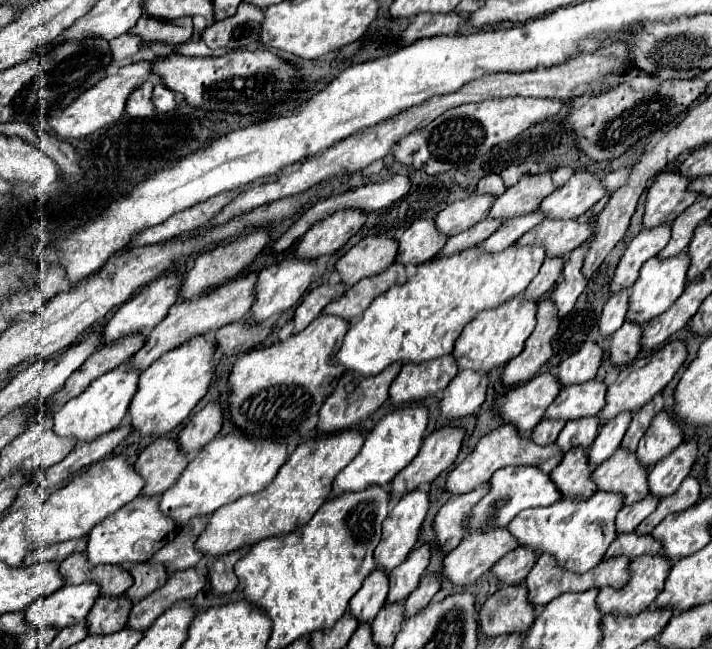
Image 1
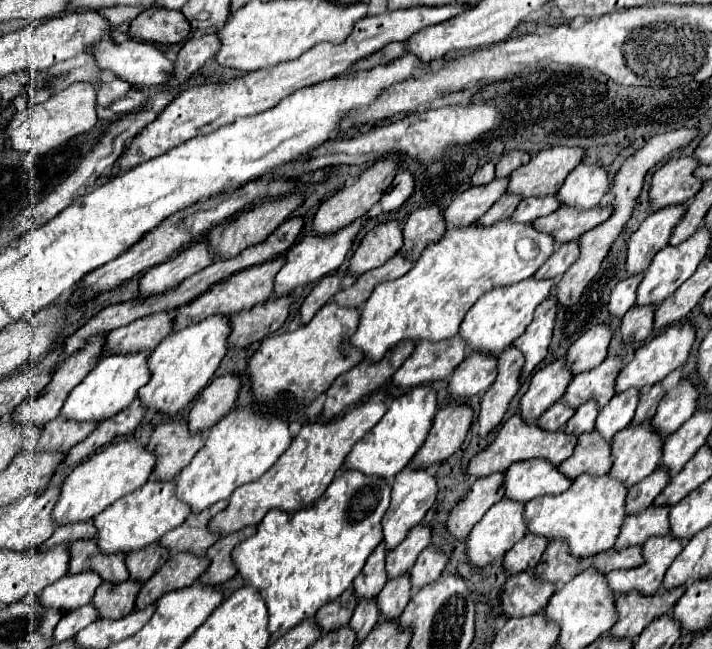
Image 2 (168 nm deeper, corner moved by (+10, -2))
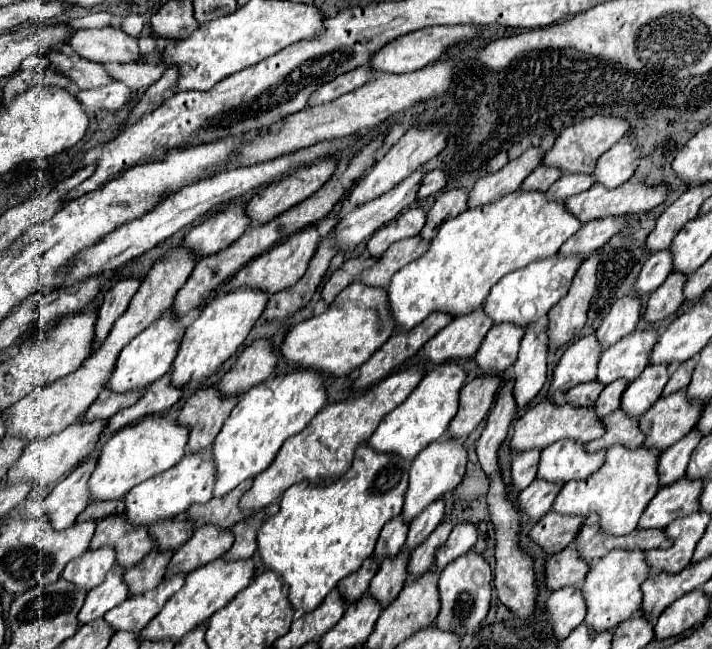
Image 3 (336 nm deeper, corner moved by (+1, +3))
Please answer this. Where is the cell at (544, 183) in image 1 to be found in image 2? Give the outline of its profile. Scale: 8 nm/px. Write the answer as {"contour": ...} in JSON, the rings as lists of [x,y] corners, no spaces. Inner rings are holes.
{"contour":[[[545,148],[529,164],[517,168],[509,176],[509,192],[517,192],[521,198],[529,196],[549,196],[555,194],[567,174],[581,162],[581,148]]]}

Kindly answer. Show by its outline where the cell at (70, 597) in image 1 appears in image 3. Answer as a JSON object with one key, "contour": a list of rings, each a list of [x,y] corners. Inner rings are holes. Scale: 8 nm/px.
{"contour":[[[104,545],[100,549],[88,549],[84,555],[72,559],[66,565],[62,577],[72,581],[76,587],[90,591],[92,587],[102,583],[102,579],[114,567],[114,563],[116,563],[116,553],[112,547]]]}

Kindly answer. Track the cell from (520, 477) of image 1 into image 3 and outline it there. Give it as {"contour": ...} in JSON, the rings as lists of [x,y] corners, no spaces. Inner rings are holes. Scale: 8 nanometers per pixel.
{"contour":[[[562,439],[542,451],[538,463],[538,477],[546,481],[568,483],[572,479],[586,479],[604,463],[606,449],[588,453],[584,443]]]}

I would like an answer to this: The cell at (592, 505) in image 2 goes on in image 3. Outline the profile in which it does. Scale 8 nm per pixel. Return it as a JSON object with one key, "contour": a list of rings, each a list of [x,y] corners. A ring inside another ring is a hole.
{"contour":[[[614,445],[606,451],[604,465],[590,477],[580,481],[570,481],[564,485],[560,495],[556,497],[552,509],[562,515],[582,515],[588,517],[590,513],[600,515],[602,529],[610,535],[628,535],[636,529],[638,519],[644,507],[652,501],[658,493],[658,455],[660,451],[654,447],[638,447],[628,449],[622,445]]]}

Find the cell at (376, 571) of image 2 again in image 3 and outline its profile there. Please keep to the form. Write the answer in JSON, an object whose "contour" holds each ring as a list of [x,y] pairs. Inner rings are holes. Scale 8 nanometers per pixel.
{"contour":[[[396,515],[386,523],[382,529],[382,535],[378,537],[378,547],[374,549],[374,557],[378,563],[382,563],[386,557],[394,557],[406,541],[408,535],[408,523],[402,523],[402,515]]]}

